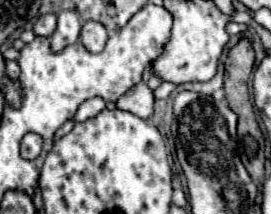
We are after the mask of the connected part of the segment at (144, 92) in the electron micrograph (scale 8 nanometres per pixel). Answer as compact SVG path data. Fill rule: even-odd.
M138 82L138 86L130 88L118 102L116 106L120 110L132 112L140 118L150 118L154 112L154 92L148 88L146 82Z

